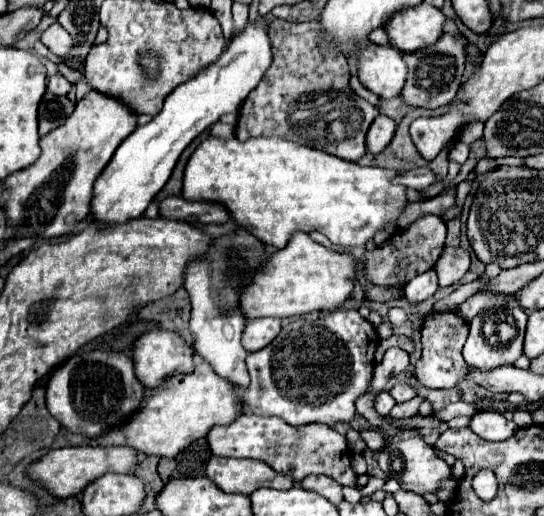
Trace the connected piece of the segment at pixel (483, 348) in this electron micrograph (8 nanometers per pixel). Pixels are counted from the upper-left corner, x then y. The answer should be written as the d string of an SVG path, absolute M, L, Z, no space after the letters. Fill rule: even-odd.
M518 304L508 306L496 306L496 308L484 308L478 316L474 316L470 322L470 334L464 344L464 360L474 368L498 368L512 364L518 356L522 356L522 344L524 344L524 330L526 330L526 314Z

